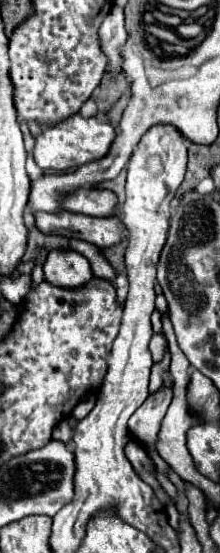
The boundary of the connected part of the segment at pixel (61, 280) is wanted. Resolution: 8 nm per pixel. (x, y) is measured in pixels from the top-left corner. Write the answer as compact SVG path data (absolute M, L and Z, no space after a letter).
M52 249L44 263L44 279L58 287L76 287L92 279L86 257L74 249Z

